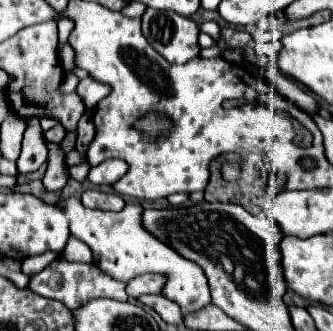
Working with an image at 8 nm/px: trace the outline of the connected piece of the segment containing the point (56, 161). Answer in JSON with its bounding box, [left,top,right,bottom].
[43,142,69,192]

